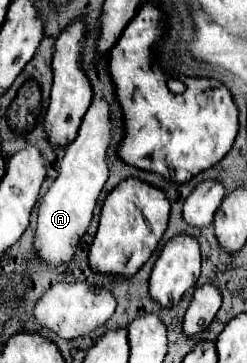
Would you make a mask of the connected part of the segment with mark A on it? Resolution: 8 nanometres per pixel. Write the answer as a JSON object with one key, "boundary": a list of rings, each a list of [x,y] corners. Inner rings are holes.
{"boundary":[[[94,94],[88,112],[82,118],[78,136],[74,138],[74,142],[68,144],[66,154],[60,162],[60,174],[56,182],[50,186],[50,190],[44,194],[42,204],[38,208],[38,232],[34,240],[34,250],[38,250],[40,258],[46,260],[48,266],[68,262],[80,238],[88,230],[98,194],[110,176],[106,162],[110,142],[112,142],[110,104],[100,94]]]}

